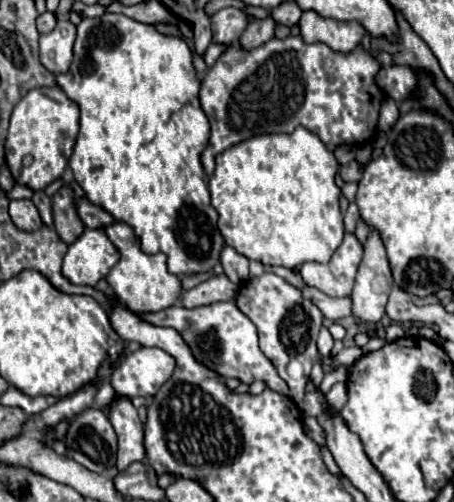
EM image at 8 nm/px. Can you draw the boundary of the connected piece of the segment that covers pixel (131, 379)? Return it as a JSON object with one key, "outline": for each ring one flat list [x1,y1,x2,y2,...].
{"outline":[[139,347,131,351,111,375,111,385,119,395,149,397,171,377,175,359,161,349]]}

